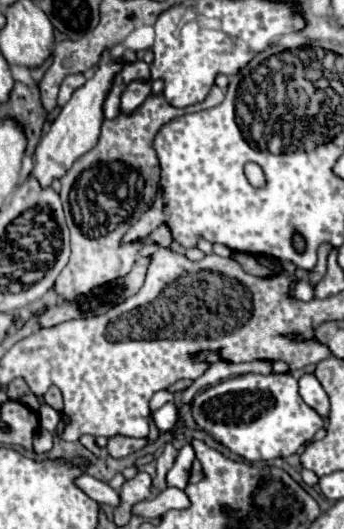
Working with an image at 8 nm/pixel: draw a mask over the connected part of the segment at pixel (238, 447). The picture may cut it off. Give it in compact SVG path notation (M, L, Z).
M290 373L244 375L212 385L192 399L192 417L214 441L246 461L290 457L324 427L322 417L298 395L298 381Z

